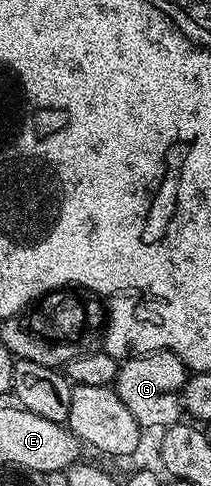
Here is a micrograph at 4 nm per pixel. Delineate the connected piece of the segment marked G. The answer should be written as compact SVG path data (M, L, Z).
M159 349L120 361L120 370L116 373L114 388L118 399L126 403L130 415L138 419L141 430L157 429L163 431L169 425L175 425L182 417L182 394L184 383L190 376L184 361L178 359L171 349Z

